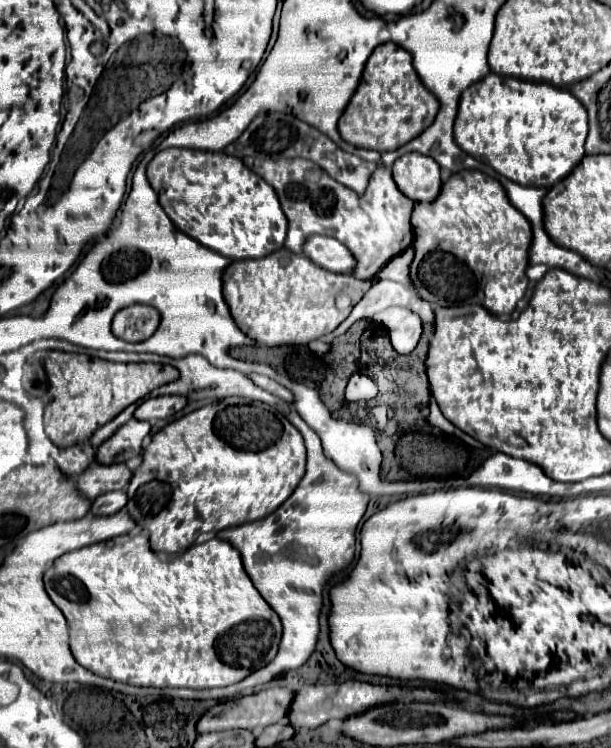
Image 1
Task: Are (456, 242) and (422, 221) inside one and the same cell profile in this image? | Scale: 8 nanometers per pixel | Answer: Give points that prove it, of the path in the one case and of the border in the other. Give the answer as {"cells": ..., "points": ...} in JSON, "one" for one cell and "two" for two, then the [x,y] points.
{"cells":"one","points":[[441,234]]}

